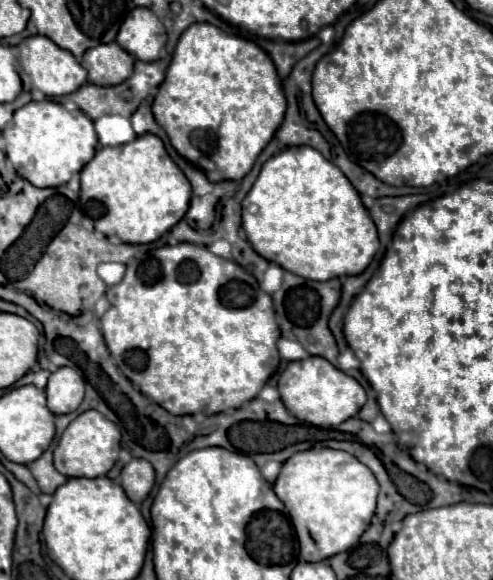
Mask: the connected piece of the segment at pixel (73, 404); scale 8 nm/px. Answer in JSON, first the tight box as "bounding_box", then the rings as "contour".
{"bounding_box":[46,368,84,414],"contour":[[[58,368],[48,378],[46,396],[48,410],[52,414],[70,414],[74,412],[84,398],[84,374],[78,368]]]}

